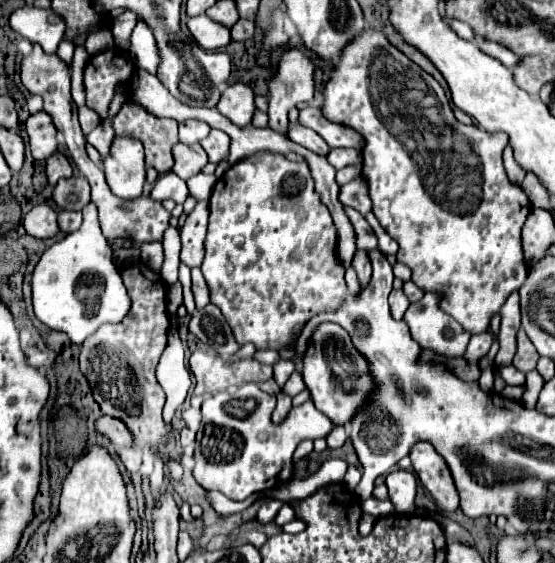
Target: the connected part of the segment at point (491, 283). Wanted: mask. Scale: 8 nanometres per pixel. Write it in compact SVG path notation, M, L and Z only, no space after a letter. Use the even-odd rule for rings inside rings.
M365 30L355 42L351 42L351 46L347 46L347 50L343 50L331 80L325 86L321 112L331 122L355 128L365 138L363 176L369 184L373 214L385 232L399 244L397 260L411 268L413 282L425 292L439 294L439 308L459 320L469 334L487 332L491 318L499 314L509 294L517 292L529 274L529 264L521 248L521 228L531 212L531 202L517 184L509 182L503 168L501 154L509 144L507 134L491 134L477 124L463 126L457 122L447 96L435 78L391 46L383 32L373 30ZM375 62L381 64L383 72L379 74L383 76L371 76L371 66L375 66Z

